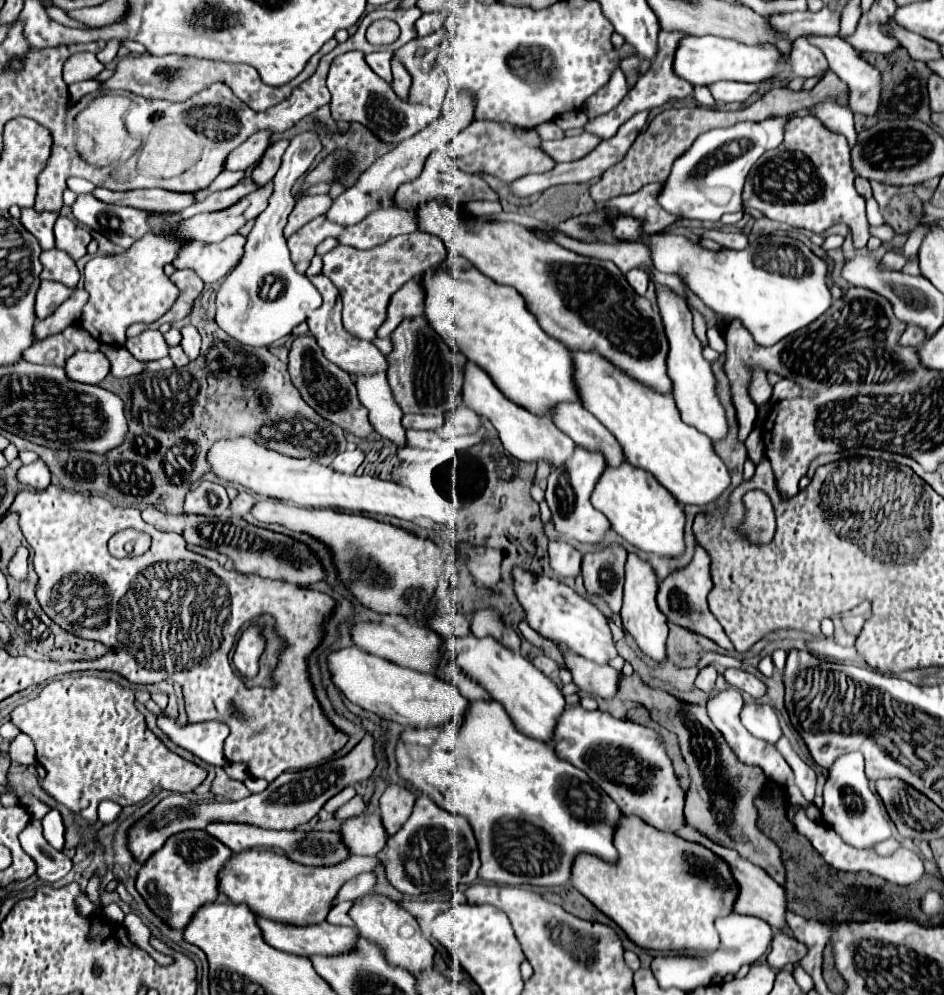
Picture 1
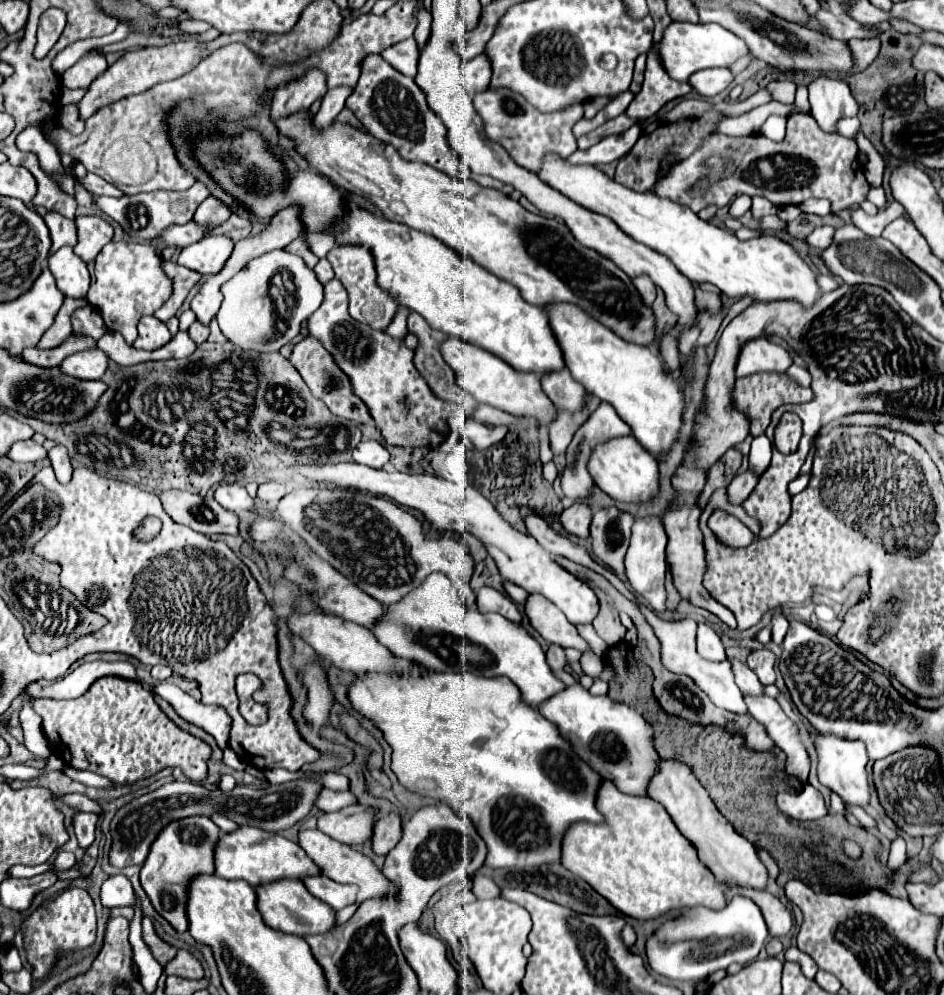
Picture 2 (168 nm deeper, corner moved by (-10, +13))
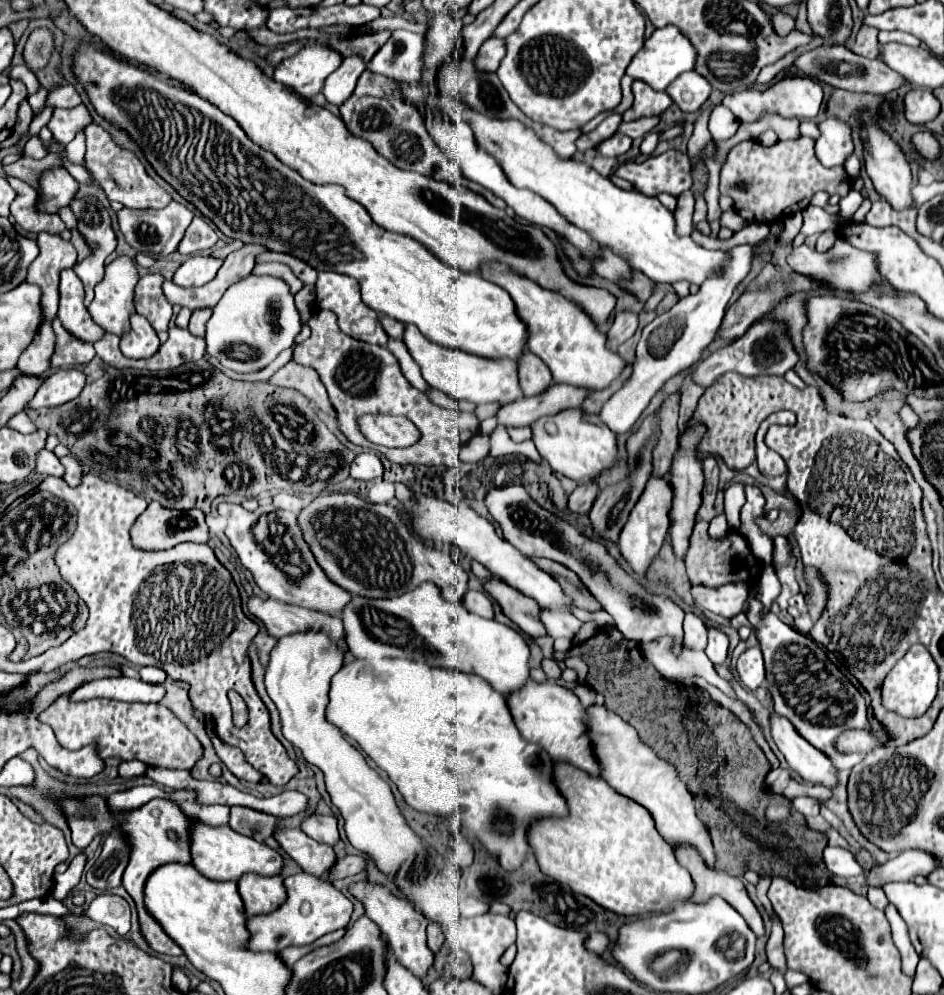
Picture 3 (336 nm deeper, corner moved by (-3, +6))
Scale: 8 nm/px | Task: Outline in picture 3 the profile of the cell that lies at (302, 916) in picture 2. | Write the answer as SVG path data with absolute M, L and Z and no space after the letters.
M246 874L238 880L238 892L244 900L246 916L264 914L270 910L276 910L284 900L284 884L280 876L260 876L260 874Z

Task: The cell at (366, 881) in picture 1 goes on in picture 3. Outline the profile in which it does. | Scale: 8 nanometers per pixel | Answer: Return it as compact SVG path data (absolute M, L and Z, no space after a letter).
M300 872L294 876L288 876L284 880L286 888L286 902L276 908L270 914L258 914L246 918L246 928L250 932L246 948L252 952L278 952L288 946L308 946L322 938L324 934L330 934L334 930L346 928L350 914L352 914L352 902L338 892L332 884L324 884L320 878Z

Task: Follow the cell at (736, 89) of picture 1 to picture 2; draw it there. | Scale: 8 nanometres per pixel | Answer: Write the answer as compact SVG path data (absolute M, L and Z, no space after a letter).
M705 69L695 73L695 77L691 77L691 85L693 89L701 95L701 97L715 97L719 93L723 93L731 81L735 79L735 75L729 69Z

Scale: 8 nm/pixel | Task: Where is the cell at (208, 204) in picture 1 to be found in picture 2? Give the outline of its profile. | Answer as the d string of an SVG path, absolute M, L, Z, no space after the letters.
M209 195L195 211L195 221L197 223L225 223L231 215L231 209L217 199L215 195Z

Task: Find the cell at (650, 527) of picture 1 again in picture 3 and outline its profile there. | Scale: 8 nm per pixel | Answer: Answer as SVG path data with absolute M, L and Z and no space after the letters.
M568 408L556 416L544 416L536 420L536 424L530 428L532 442L536 444L540 456L552 466L554 472L560 472L572 480L586 482L590 478L598 478L606 468L614 464L616 434L612 434L596 414L588 414L582 408Z

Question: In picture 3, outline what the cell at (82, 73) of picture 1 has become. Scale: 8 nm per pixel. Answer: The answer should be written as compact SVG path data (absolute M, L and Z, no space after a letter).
M62 86L62 88L48 94L44 108L66 108L68 110L68 108L74 108L76 104L80 104L80 96L78 96L76 88Z

